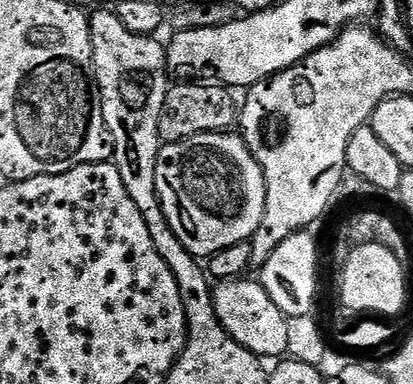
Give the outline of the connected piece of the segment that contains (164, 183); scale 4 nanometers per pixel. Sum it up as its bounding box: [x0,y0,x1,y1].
[156,132,266,258]

